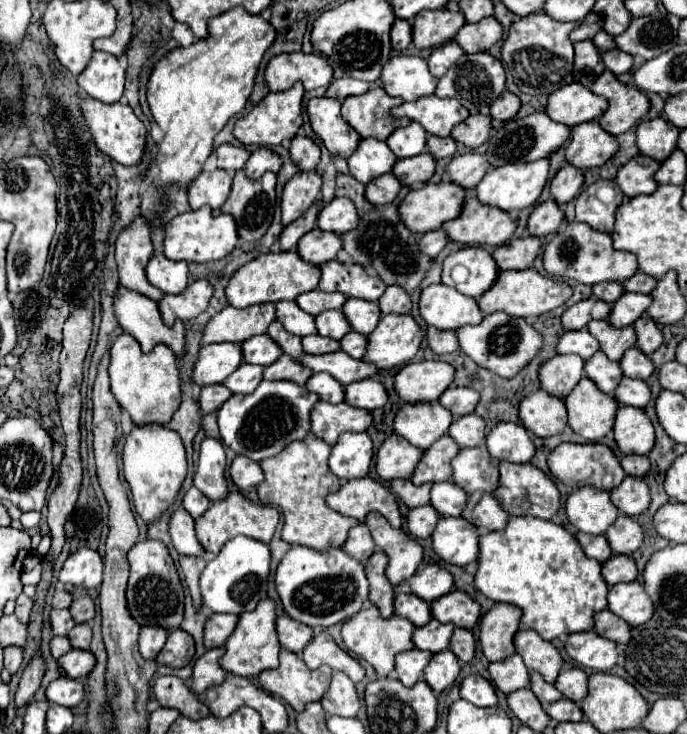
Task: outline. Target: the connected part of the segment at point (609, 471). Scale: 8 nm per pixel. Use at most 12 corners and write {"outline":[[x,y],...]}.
{"outline":[[561,443],[549,469],[569,487],[613,491],[625,479],[603,443]]}

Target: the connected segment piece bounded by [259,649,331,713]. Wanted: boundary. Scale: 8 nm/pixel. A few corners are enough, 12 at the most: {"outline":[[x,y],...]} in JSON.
{"outline":[[281,651],[277,669],[259,675],[265,691],[297,713],[321,701],[329,667],[311,671],[297,653]]}

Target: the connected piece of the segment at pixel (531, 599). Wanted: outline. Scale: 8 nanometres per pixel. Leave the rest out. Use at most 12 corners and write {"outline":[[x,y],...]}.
{"outline":[[563,525],[479,539],[475,587],[545,641],[595,627],[609,585]]}

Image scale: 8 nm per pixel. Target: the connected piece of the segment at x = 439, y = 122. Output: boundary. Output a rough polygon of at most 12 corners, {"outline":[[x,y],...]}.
{"outline":[[429,95],[391,109],[421,123],[429,135],[449,137],[469,115],[457,99]]}

